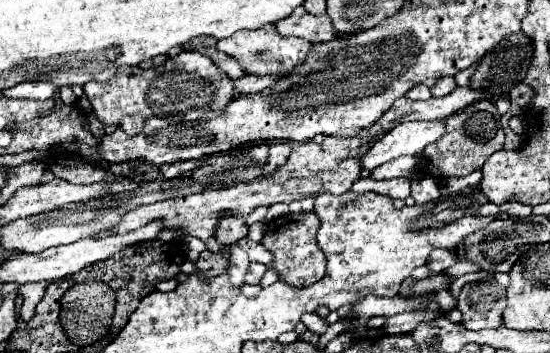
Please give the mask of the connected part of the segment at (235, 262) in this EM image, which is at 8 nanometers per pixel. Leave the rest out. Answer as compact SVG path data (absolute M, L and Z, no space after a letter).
M233 243L231 245L231 263L229 263L229 277L231 277L231 285L233 287L241 287L245 281L243 281L243 277L245 277L245 273L247 273L247 269L249 269L249 259L247 259L247 253L237 245L237 243Z

